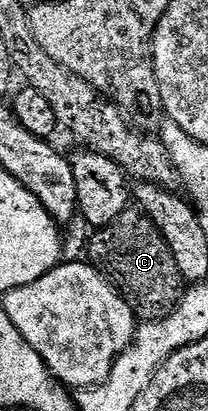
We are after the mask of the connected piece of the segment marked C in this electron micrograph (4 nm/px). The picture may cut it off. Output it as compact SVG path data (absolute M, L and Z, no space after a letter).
M129 206L114 222L91 235L87 259L119 290L137 321L155 322L174 314L184 298L186 282L178 270L178 262L174 262L174 253L166 238L162 238L158 226L154 226L139 206Z

